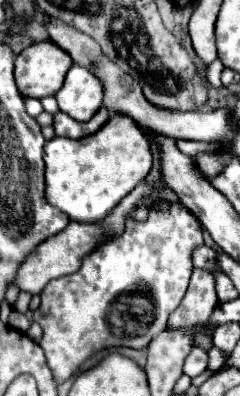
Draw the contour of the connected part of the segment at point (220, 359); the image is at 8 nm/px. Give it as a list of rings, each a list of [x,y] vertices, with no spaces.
[[[212,348],[210,352],[208,352],[208,370],[210,372],[216,372],[220,366],[224,366],[224,354],[218,350],[218,348]]]

